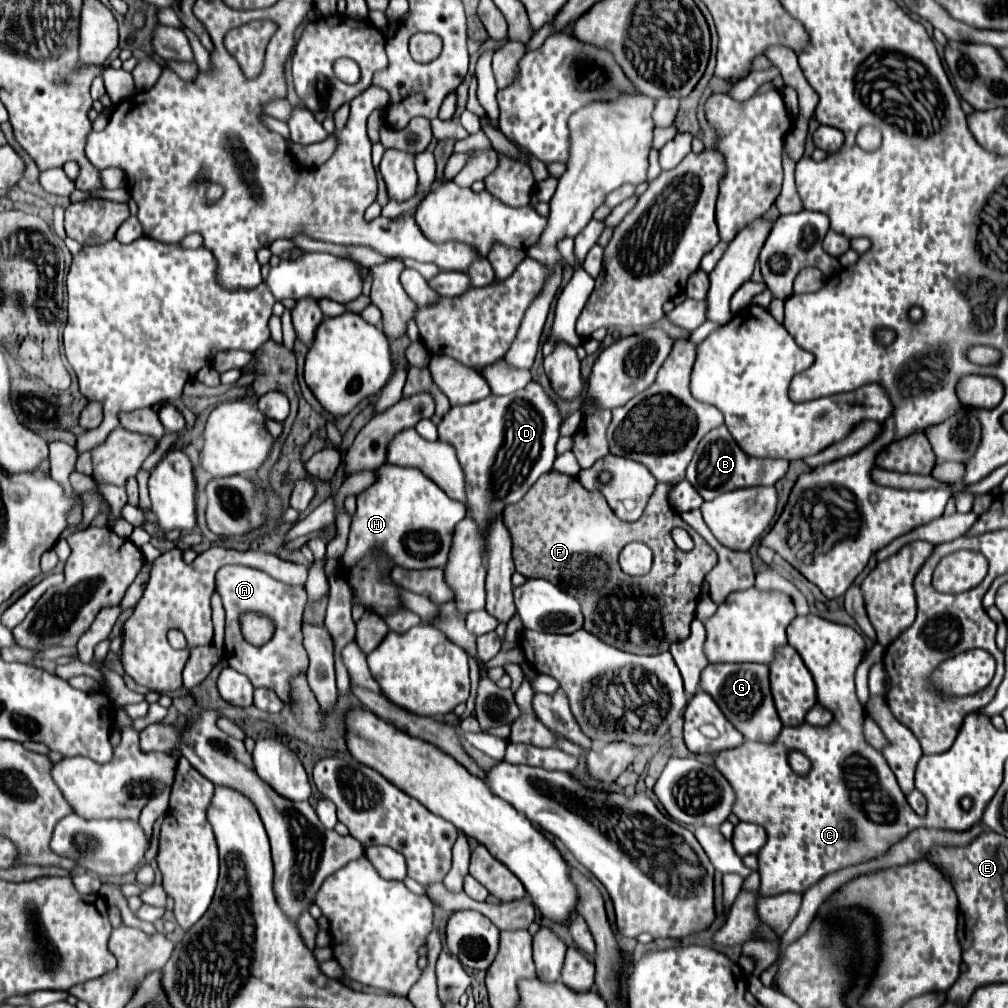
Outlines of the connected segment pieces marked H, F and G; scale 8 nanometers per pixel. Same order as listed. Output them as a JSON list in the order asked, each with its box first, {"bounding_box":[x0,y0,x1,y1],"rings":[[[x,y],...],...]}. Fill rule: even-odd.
[{"bounding_box":[341,462,465,568],"rings":[[[385,462],[379,466],[377,484],[357,496],[357,512],[351,520],[349,546],[341,556],[347,568],[357,566],[365,554],[381,552],[403,568],[445,568],[453,544],[455,526],[465,518],[465,506],[451,500],[421,470]]]},{"bounding_box":[503,472,717,654],"rings":[[[547,472],[519,502],[503,510],[505,526],[513,540],[515,570],[525,578],[543,578],[567,592],[581,588],[601,594],[581,594],[585,612],[583,628],[605,644],[633,654],[657,654],[689,636],[697,598],[705,574],[717,564],[713,548],[681,520],[669,504],[673,484],[657,484],[649,506],[637,522],[623,522],[609,508],[601,492],[589,492],[573,476]],[[683,526],[695,540],[691,552],[675,546],[671,530]],[[629,542],[643,542],[653,550],[653,566],[645,576],[629,576],[619,566],[619,552]]]},{"bounding_box":[701,664,783,742],"rings":[[[709,664],[701,672],[701,688],[711,694],[727,720],[745,736],[745,740],[765,740],[773,742],[783,724],[777,716],[771,686],[769,686],[769,666],[765,664]]]}]

